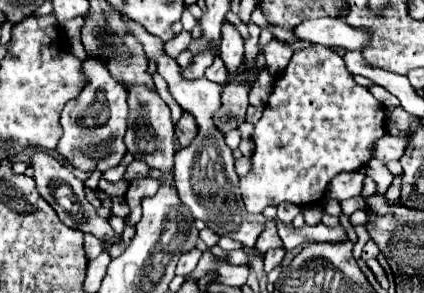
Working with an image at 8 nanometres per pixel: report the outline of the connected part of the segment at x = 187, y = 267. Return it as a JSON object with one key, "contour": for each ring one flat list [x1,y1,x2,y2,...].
{"contour":[[192,250,192,252,184,254,184,256,178,260,176,274,178,274,178,276,188,276,188,274,196,268,196,264,198,264,200,256,202,256,202,252,200,252,200,250]]}

